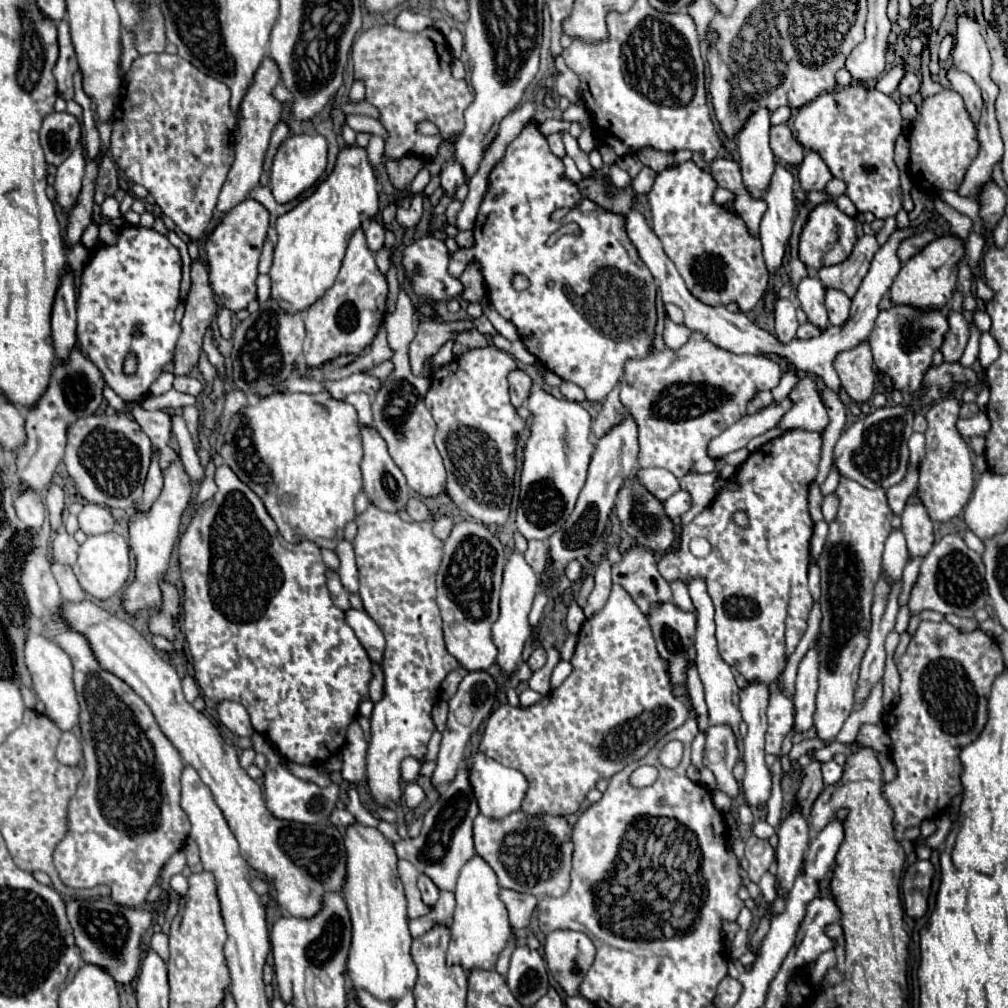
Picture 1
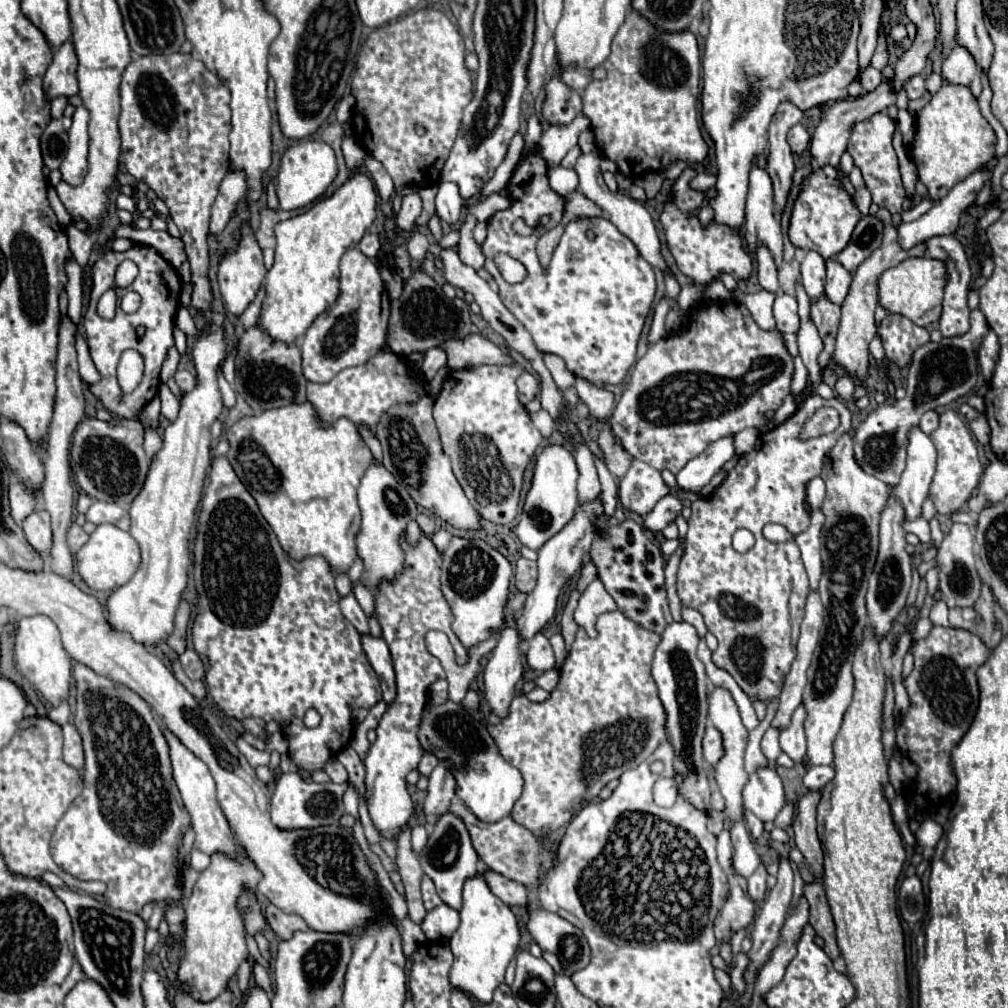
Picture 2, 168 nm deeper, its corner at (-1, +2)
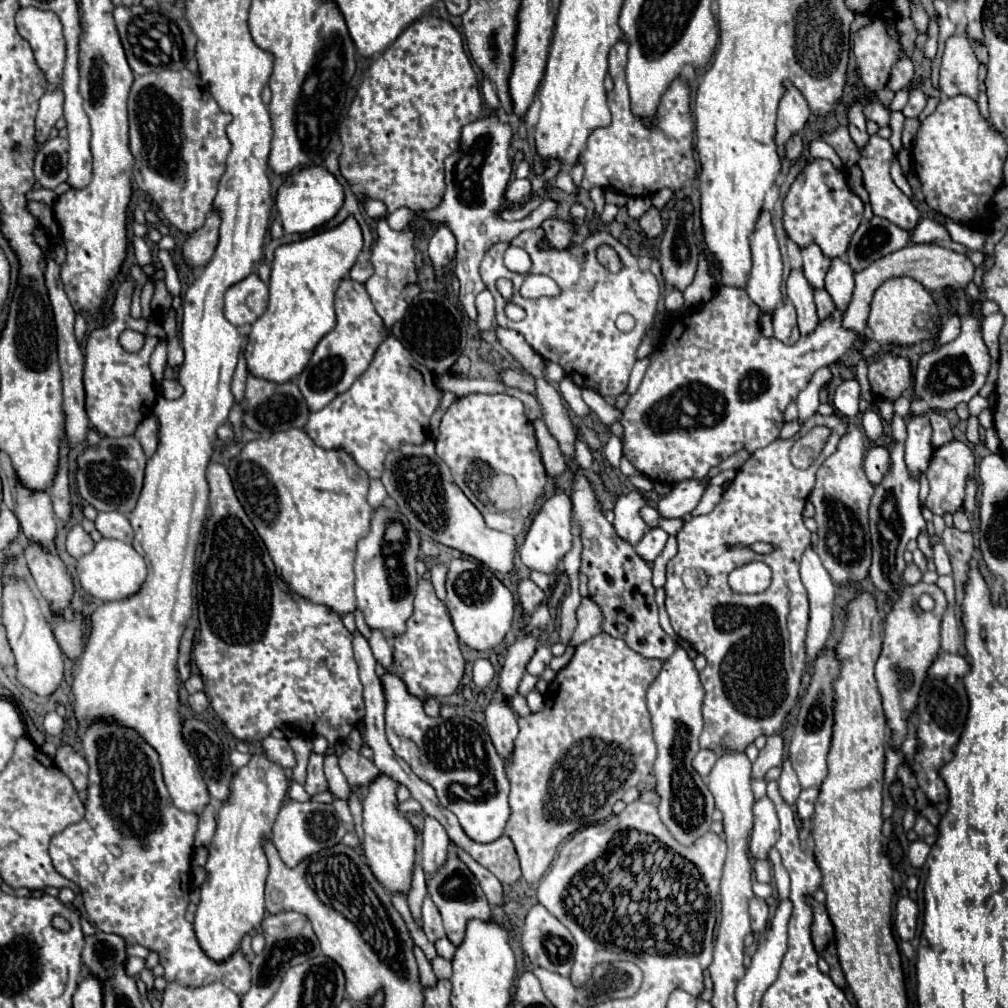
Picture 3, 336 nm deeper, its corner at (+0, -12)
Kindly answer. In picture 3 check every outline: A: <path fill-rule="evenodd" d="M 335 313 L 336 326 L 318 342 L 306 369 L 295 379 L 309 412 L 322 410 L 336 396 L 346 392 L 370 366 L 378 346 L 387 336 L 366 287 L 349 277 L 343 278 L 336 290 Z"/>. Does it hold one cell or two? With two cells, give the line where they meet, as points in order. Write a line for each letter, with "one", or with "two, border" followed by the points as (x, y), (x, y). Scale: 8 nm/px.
A: one

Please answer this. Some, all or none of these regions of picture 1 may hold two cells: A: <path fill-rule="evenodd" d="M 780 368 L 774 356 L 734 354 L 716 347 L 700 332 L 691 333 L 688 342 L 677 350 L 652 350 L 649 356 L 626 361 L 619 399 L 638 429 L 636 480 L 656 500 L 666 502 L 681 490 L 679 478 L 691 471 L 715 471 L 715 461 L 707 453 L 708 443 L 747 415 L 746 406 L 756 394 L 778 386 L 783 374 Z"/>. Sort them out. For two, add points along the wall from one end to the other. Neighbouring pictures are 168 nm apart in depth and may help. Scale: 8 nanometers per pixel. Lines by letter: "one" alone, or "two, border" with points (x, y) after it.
A: two, border (639, 467), (663, 467), (668, 469), (678, 479)

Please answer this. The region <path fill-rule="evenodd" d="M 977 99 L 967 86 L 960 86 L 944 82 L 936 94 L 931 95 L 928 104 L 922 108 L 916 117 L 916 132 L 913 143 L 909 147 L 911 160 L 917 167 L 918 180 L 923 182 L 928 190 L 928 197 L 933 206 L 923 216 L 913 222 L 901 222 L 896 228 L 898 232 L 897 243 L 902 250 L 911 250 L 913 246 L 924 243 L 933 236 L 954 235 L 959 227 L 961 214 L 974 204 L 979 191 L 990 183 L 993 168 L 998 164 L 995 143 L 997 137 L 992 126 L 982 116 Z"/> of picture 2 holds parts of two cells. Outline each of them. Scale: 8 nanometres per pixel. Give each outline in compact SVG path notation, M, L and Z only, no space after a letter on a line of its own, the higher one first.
M944 82L941 89L936 94L932 94L928 104L919 111L916 117L916 132L909 153L917 167L918 180L926 186L931 201L942 200L955 184L965 180L974 170L978 170L980 166L996 157L997 137L992 126L979 110L977 99L967 86Z
M996 156L993 157L992 160L989 160L989 162L983 164L983 166L980 166L978 170L974 170L974 172L969 174L965 180L955 184L955 186L951 188L950 192L948 192L942 200L933 202L933 206L928 212L925 212L923 216L913 220L913 222L902 221L896 228L898 232L898 246L902 250L908 251L911 250L913 246L924 243L924 241L929 240L929 238L933 238L933 236L942 236L947 234L954 235L956 229L959 227L961 214L963 214L969 206L974 204L979 191L981 191L987 183L990 183L993 168L995 168L997 164L998 157Z

